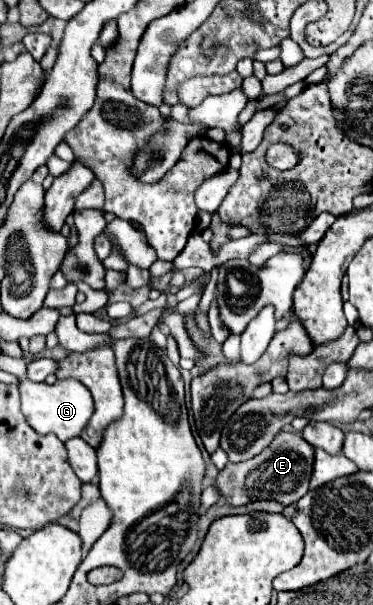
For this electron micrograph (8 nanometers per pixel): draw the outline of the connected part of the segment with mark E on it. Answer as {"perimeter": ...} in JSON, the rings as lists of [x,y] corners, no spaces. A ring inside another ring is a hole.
{"perimeter":[[[279,432],[269,448],[259,456],[241,464],[227,464],[215,478],[215,488],[231,506],[245,506],[255,500],[277,500],[283,506],[295,504],[309,490],[309,478],[313,472],[315,448],[303,440],[297,432]]]}

